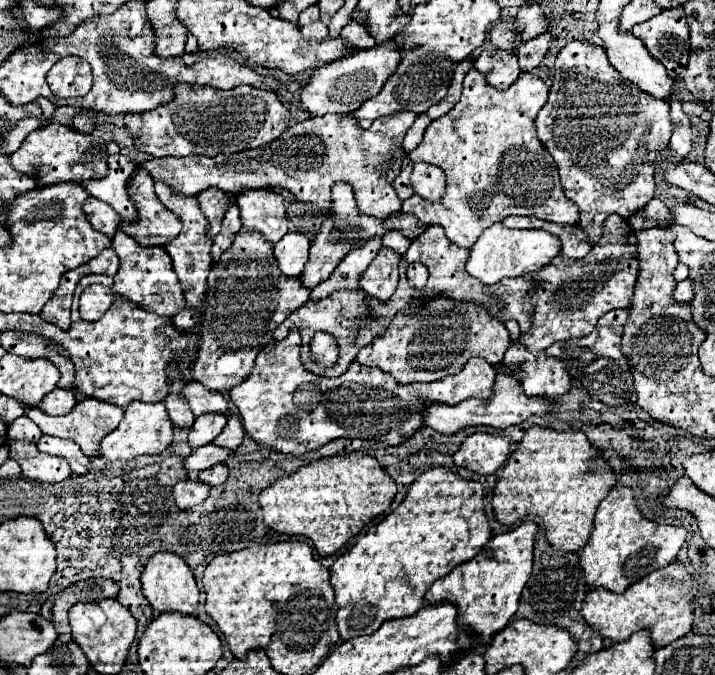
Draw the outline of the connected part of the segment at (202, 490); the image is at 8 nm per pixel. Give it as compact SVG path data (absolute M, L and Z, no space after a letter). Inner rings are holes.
M181 480L175 484L173 488L173 496L175 496L175 502L179 508L187 510L187 508L193 508L195 504L203 502L209 494L211 486L205 486L205 482L199 482L199 480Z

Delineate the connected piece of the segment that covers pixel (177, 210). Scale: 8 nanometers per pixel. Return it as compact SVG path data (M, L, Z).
M161 182L155 184L155 194L163 202L163 206L167 210L171 210L183 222L181 234L177 238L173 238L173 242L169 242L169 246L165 246L165 250L169 252L169 256L173 260L173 268L175 268L181 288L185 292L187 306L197 306L201 302L201 296L207 290L207 276L209 276L209 268L211 268L211 238L205 236L205 232L207 232L205 216L201 214L201 208L197 206L197 200L193 196L175 194L175 192L171 192L169 186L165 186Z

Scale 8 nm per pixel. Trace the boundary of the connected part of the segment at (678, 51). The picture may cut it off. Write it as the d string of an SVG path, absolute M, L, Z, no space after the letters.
M671 8L649 18L633 26L631 34L639 38L649 54L667 68L669 76L677 78L683 74L689 62L689 26L683 8Z

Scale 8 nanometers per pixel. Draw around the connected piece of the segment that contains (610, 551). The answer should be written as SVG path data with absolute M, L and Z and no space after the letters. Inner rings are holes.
M615 486L607 494L607 498L599 504L591 538L579 550L581 568L585 568L587 574L585 580L591 588L603 586L613 592L623 592L627 586L647 576L649 572L671 564L677 552L681 550L685 538L687 538L687 530L683 526L643 518L641 510L637 508L637 500L633 498L633 490L629 486ZM617 580L623 582L617 584Z

